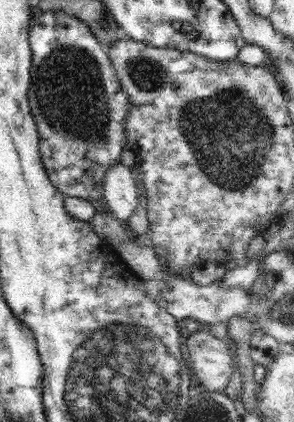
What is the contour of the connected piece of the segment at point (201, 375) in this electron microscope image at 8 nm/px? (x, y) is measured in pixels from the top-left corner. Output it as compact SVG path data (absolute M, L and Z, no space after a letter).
M196 331L187 336L189 363L201 390L219 392L226 388L232 361L227 353L227 334L224 339L215 339L211 332Z

